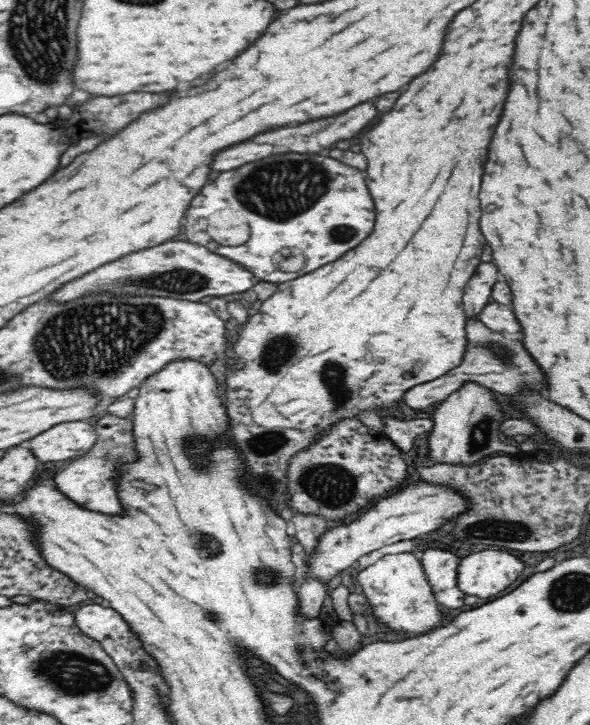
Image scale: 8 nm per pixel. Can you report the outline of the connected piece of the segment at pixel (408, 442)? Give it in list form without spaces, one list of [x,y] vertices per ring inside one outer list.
[[[394,416],[383,417],[383,433],[403,452],[412,448],[415,436],[430,433],[433,422],[430,418],[418,417],[411,420],[402,420]]]

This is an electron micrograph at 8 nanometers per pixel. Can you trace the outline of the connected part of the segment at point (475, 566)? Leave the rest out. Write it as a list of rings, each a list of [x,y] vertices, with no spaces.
[[[507,551],[474,552],[458,564],[458,587],[466,595],[490,598],[510,588],[524,572],[524,562]]]

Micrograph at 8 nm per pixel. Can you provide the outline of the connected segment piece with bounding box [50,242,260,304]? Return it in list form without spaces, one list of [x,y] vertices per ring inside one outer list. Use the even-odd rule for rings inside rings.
[[[166,242],[156,248],[146,248],[142,252],[124,256],[122,260],[116,260],[112,264],[104,264],[102,268],[96,268],[94,272],[88,272],[82,278],[64,284],[50,296],[50,300],[64,304],[88,294],[108,292],[114,296],[162,296],[198,302],[212,297],[227,299],[228,295],[252,289],[259,281],[241,264],[207,250],[206,247],[190,242]]]

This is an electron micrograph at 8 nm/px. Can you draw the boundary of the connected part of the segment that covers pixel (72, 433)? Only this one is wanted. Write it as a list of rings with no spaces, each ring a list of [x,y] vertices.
[[[68,422],[32,438],[29,449],[44,466],[52,466],[86,454],[96,438],[94,426],[88,422]]]

